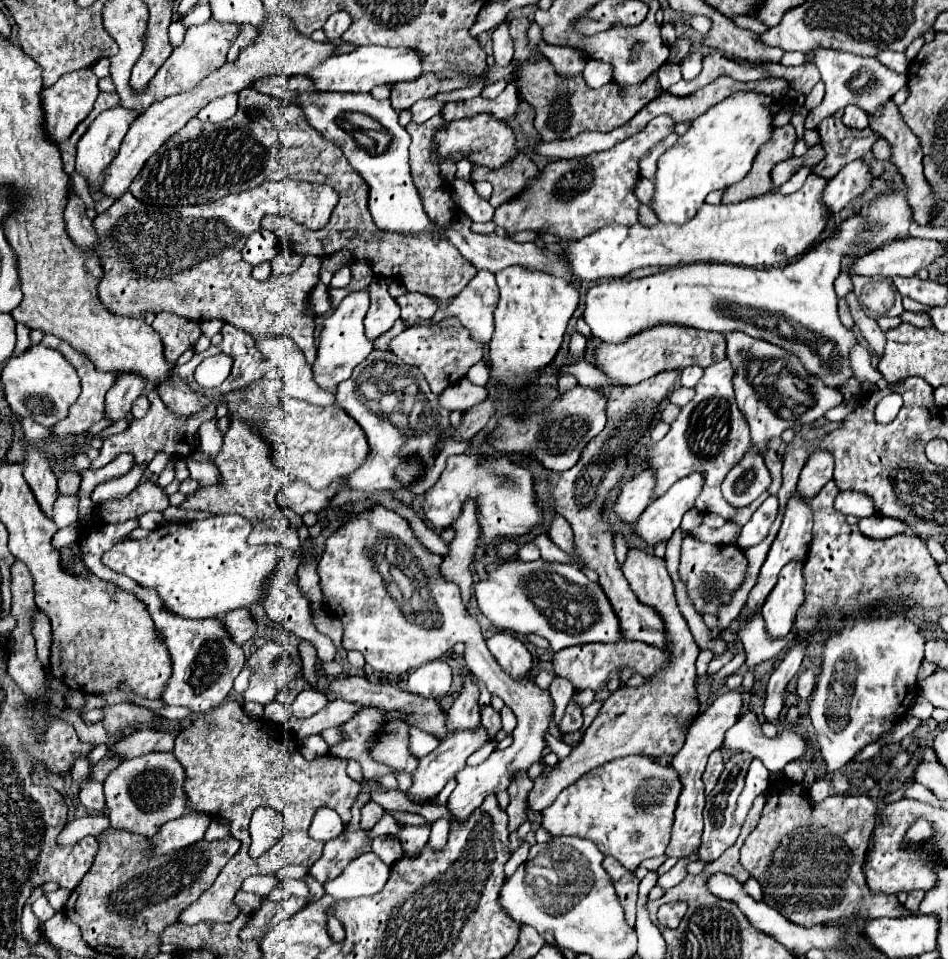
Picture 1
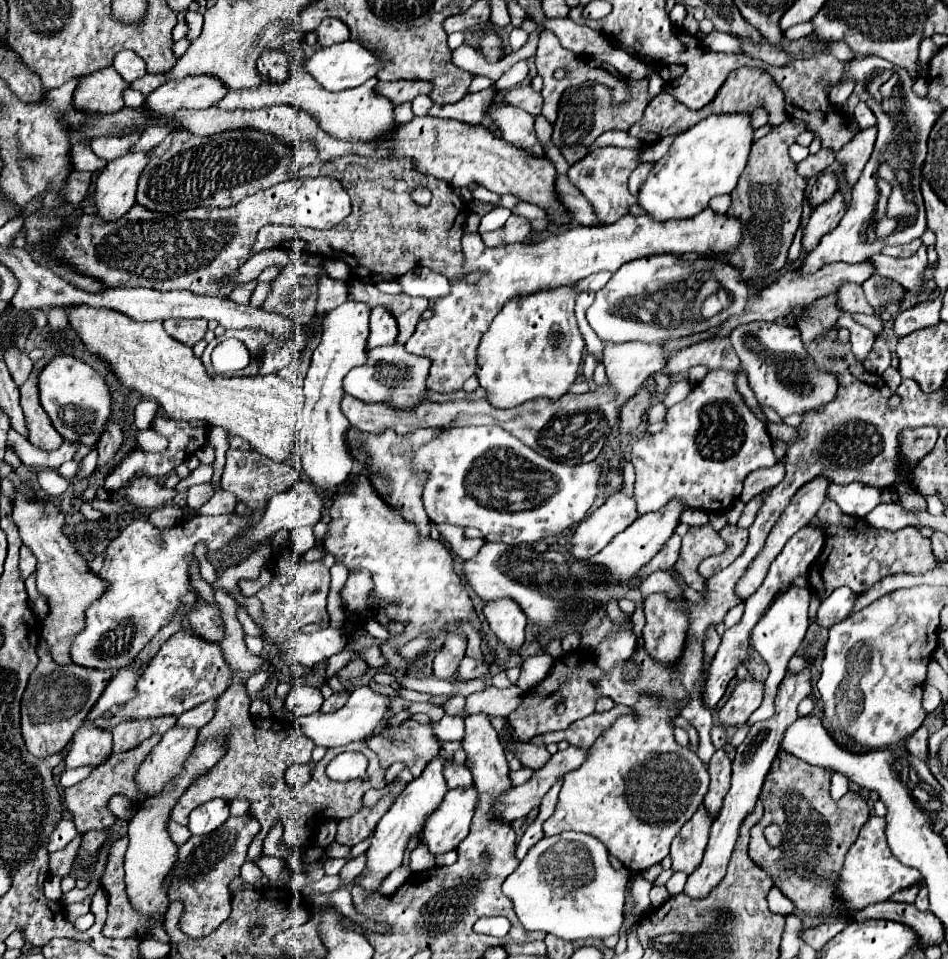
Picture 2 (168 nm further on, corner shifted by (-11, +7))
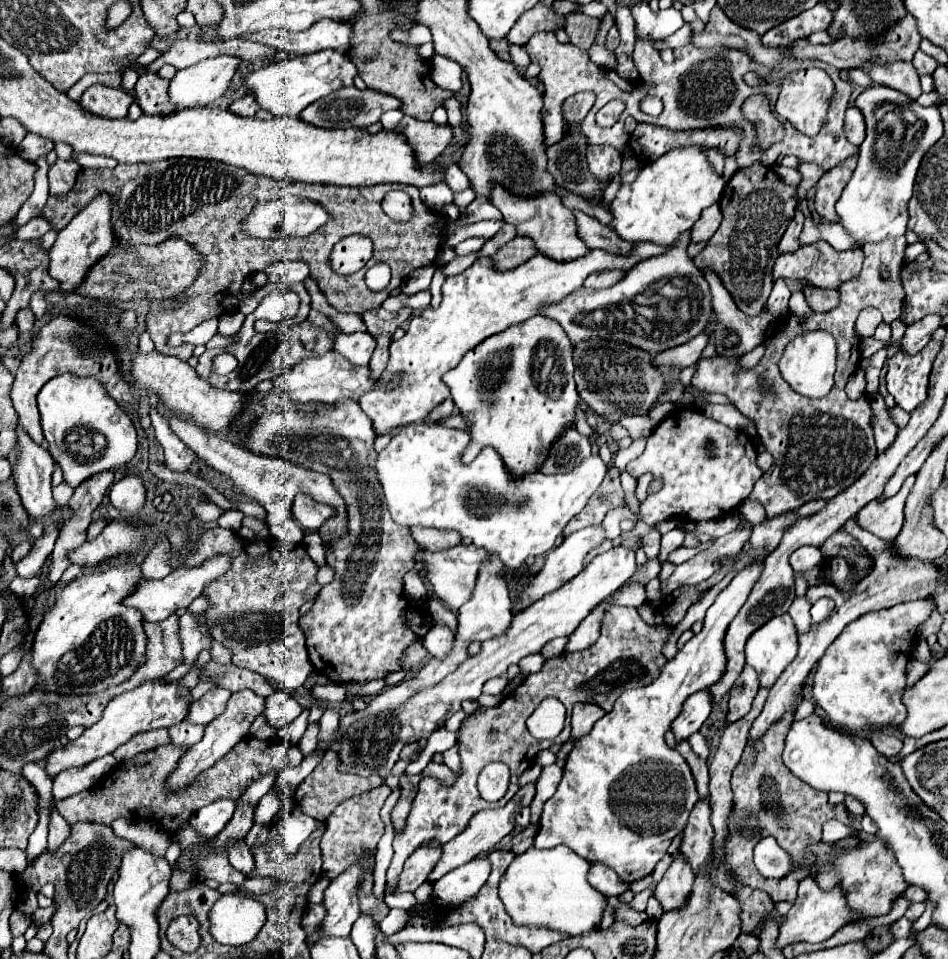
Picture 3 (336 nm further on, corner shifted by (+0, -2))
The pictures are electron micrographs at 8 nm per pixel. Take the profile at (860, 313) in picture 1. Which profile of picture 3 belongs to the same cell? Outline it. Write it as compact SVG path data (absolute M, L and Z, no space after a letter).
M803 288L805 300L813 312L829 312L839 304L837 290L823 290L823 288Z

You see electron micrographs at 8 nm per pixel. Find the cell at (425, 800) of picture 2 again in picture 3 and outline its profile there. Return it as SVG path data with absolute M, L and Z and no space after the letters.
M355 864L329 884L323 898L327 918L323 918L323 926L319 926L309 942L317 942L323 936L349 936L355 920L361 914L357 890L361 886L363 874L365 870Z

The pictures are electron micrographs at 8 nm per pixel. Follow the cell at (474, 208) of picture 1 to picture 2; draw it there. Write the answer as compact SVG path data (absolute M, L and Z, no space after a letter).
M496 207L496 209L492 209L490 213L486 213L486 215L482 217L480 233L500 229L500 227L506 223L506 219L508 219L510 215L512 215L512 211L510 211L510 209L504 209L504 207Z

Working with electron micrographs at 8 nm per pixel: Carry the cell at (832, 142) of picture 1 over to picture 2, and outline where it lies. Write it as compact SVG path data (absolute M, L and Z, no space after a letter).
M826 171L826 173L820 173L816 183L812 185L812 207L824 203L826 199L830 199L834 195L834 191L838 189L838 173L834 171Z

